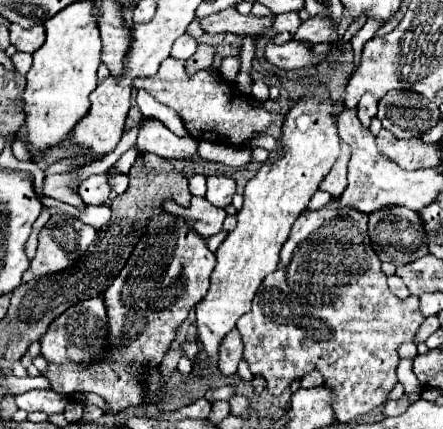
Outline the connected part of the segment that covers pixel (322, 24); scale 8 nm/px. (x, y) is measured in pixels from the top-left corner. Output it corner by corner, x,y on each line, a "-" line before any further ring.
309,18
299,26
293,40
305,42
309,46
315,46
319,42
337,42
337,30
333,30
325,18

